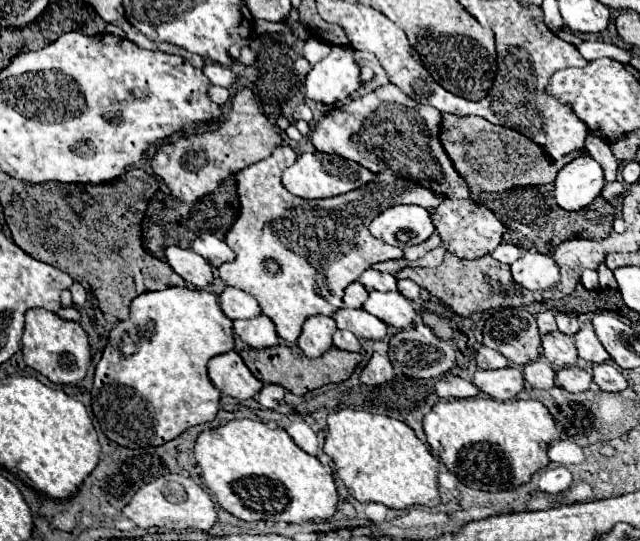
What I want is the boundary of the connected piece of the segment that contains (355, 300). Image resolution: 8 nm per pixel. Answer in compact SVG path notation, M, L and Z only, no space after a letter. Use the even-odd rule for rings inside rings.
M352 282L344 290L344 306L348 306L348 308L362 308L366 298L368 298L368 290L360 282Z

